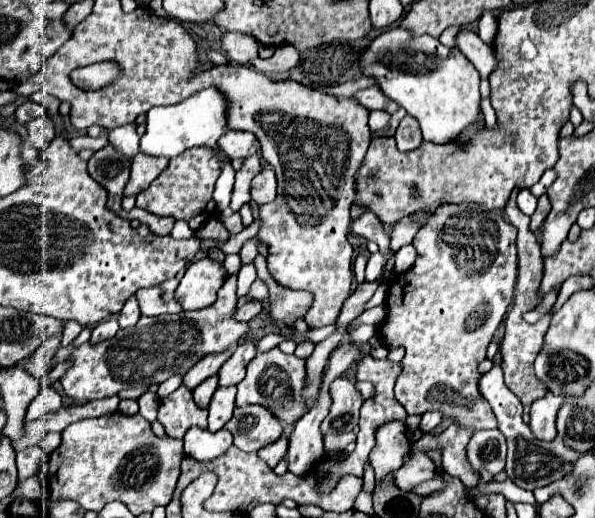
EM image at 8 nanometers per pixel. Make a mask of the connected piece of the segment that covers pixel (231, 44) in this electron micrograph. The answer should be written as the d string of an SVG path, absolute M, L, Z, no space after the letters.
M227 32L223 34L223 48L227 50L229 58L239 62L239 64L251 64L251 60L255 60L259 56L259 42L247 34L235 34L235 32Z

